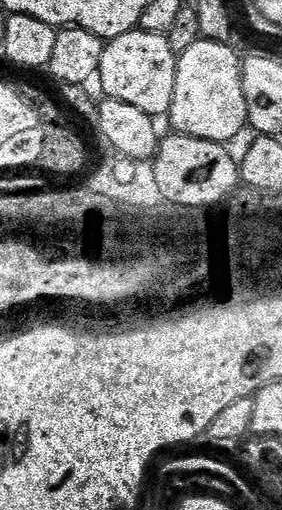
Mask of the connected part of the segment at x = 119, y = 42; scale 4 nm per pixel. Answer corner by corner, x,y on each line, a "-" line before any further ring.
139,30
127,32
105,43
98,85
107,99
138,106
138,110
153,118
164,118
170,110
170,102
174,102
177,59
178,53
170,46
167,35

